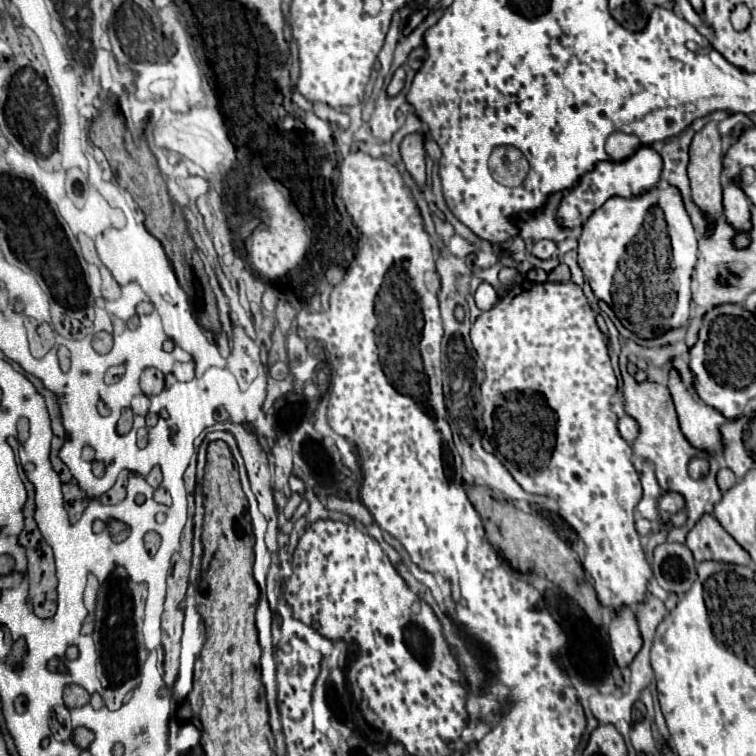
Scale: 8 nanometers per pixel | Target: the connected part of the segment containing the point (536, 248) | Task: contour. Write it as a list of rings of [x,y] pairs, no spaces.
[[[543,239],[543,241],[537,241],[537,243],[533,245],[531,253],[533,253],[537,259],[549,259],[549,257],[557,255],[557,245],[555,245],[553,241]]]

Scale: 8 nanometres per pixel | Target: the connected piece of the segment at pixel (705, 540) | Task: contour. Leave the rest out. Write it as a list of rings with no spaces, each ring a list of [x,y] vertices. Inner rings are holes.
[[[703,515],[699,523],[687,533],[687,547],[697,563],[723,561],[735,565],[749,565],[749,553],[721,527],[713,515]]]

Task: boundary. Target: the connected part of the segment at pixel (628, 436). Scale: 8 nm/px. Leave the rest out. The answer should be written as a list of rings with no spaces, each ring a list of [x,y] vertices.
[[[621,417],[619,419],[619,433],[621,433],[621,437],[627,441],[627,443],[633,443],[633,439],[637,437],[637,423],[635,423],[635,419],[631,419],[631,417]]]

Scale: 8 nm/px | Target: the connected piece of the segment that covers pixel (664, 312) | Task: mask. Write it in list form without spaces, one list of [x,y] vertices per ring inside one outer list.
[[[655,187],[649,193],[633,199],[613,197],[601,205],[585,221],[579,235],[579,267],[583,269],[593,293],[603,299],[621,323],[633,333],[661,335],[671,327],[689,323],[689,301],[691,301],[691,271],[697,262],[697,237],[691,219],[683,207],[681,195],[675,187]]]

